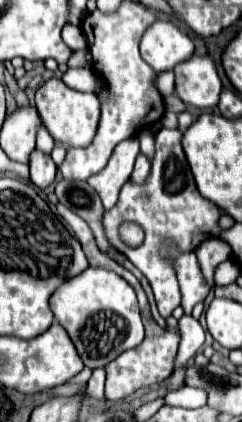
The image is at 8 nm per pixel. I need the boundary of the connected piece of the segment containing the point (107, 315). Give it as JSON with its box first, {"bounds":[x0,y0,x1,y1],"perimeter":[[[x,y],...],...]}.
{"bounds":[50,268,144,368],"perimeter":[[[86,268],[80,276],[64,282],[52,294],[50,308],[56,322],[68,332],[84,366],[104,368],[122,352],[144,340],[144,326],[134,288],[116,272],[104,268]]]}

